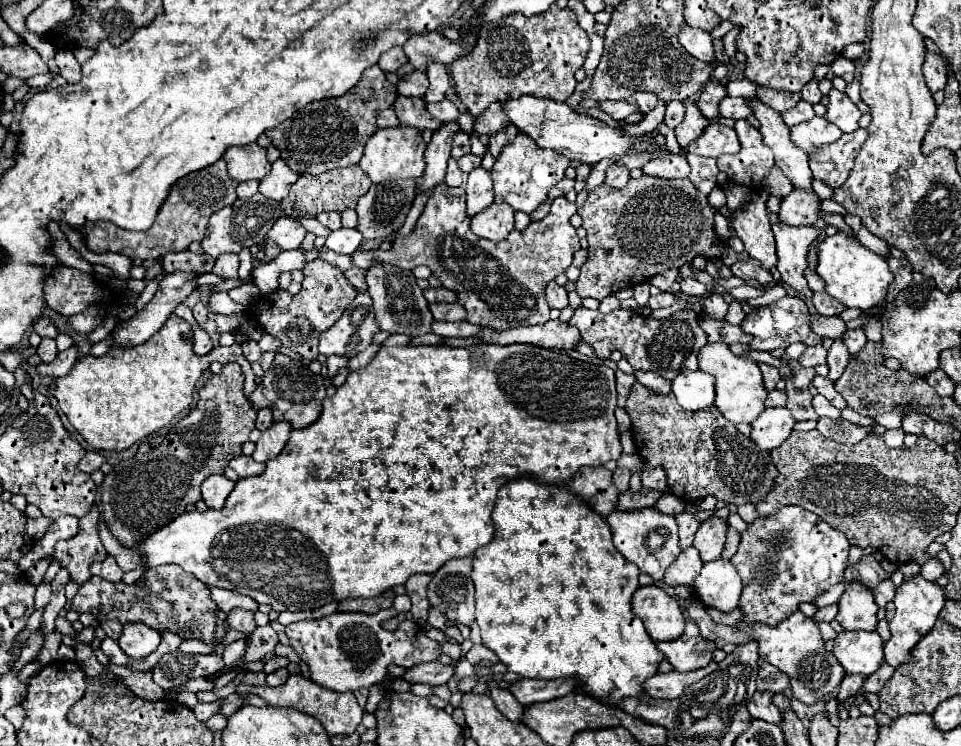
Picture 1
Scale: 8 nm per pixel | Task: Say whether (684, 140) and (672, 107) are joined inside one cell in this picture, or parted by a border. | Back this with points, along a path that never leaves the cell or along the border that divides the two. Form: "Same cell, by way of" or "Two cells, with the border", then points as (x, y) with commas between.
Two cells, with the border (674, 130), (684, 120), (686, 114), (686, 106), (684, 105), (684, 103)

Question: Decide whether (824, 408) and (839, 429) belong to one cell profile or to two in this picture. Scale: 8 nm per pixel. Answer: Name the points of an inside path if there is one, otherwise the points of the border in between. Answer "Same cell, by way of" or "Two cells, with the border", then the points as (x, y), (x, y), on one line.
Two cells, with the border (820, 417), (832, 418), (833, 420), (838, 420), (839, 418), (842, 418)

